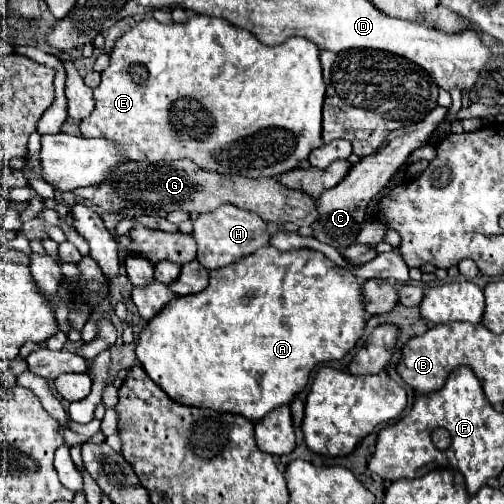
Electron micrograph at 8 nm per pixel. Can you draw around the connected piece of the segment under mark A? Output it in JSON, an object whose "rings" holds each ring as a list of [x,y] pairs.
{"rings":[[[268,245],[268,247],[262,247],[260,251],[244,257],[244,259],[238,259],[236,263],[232,263],[228,267],[220,267],[220,269],[210,271],[210,285],[204,291],[184,295],[184,297],[174,297],[160,313],[156,313],[156,317],[152,317],[148,321],[148,325],[140,333],[140,339],[136,343],[136,357],[140,359],[142,369],[148,373],[148,377],[156,385],[160,385],[162,391],[166,391],[166,395],[172,401],[176,401],[180,405],[188,405],[188,407],[208,407],[208,409],[222,411],[222,413],[244,415],[246,419],[256,423],[266,413],[270,413],[272,409],[276,409],[280,405],[290,403],[296,393],[304,391],[304,387],[310,379],[310,373],[318,363],[342,359],[348,351],[352,351],[352,347],[360,339],[364,325],[366,325],[364,301],[360,299],[360,291],[362,291],[362,283],[348,269],[330,267],[330,261],[322,253],[310,251],[310,249],[296,249],[296,251],[280,253],[272,245]]]}

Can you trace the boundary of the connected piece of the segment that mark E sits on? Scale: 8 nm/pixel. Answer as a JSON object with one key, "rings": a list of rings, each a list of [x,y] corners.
{"rings":[[[194,15],[188,19],[188,23],[178,25],[162,25],[156,19],[148,17],[136,27],[132,27],[128,33],[124,33],[112,53],[110,53],[110,65],[102,71],[102,81],[94,89],[94,101],[96,107],[90,117],[80,121],[80,133],[82,137],[100,137],[112,141],[116,147],[122,149],[122,153],[130,161],[172,161],[172,159],[192,159],[200,169],[214,171],[220,175],[242,175],[242,177],[276,177],[280,173],[286,173],[294,167],[298,167],[298,161],[308,159],[310,151],[322,145],[322,103],[326,85],[322,83],[322,67],[320,67],[320,49],[308,41],[308,39],[288,39],[282,45],[268,47],[262,45],[256,37],[250,33],[232,27],[224,19],[210,19],[208,15]]]}

